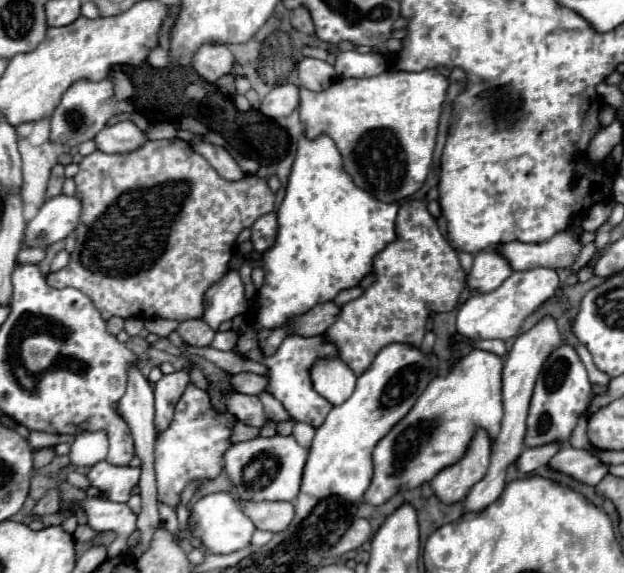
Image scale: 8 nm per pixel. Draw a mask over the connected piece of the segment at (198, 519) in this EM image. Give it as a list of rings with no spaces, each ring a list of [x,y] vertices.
[[[213,492],[213,494],[199,498],[191,506],[187,524],[189,524],[193,538],[197,538],[201,542],[201,546],[207,550],[207,554],[231,554],[231,552],[243,550],[249,546],[249,540],[255,530],[251,518],[245,516],[241,506],[229,492]]]

